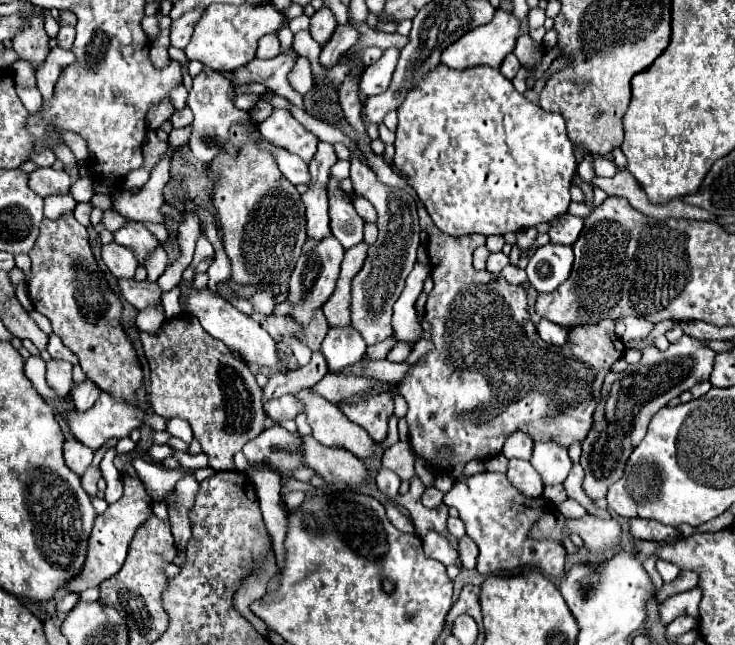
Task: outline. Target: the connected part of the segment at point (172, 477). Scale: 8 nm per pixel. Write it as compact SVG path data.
M138 455L132 459L132 465L136 467L140 479L146 485L146 491L150 493L150 497L154 501L163 501L166 493L173 489L174 485L186 475L184 471L174 469L172 471L162 471L162 467L158 467L154 463L148 463Z

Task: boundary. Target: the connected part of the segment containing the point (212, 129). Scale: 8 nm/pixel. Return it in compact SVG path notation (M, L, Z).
M204 67L204 71L192 79L192 91L188 93L188 99L186 99L186 107L190 107L190 111L194 113L194 121L190 125L192 133L190 133L188 147L200 163L210 163L216 157L216 153L222 149L230 157L236 157L238 147L230 141L230 127L240 123L240 125L248 125L252 129L248 113L234 107L232 95L234 95L232 83L210 67Z

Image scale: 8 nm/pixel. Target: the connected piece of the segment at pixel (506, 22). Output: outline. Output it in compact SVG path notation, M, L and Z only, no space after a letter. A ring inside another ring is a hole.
M498 9L496 15L494 15L494 19L488 25L482 25L478 29L472 29L470 33L464 33L464 37L460 37L458 41L454 41L454 45L446 47L442 51L440 63L446 65L446 67L450 67L450 69L458 69L458 71L468 69L468 67L476 67L476 65L488 65L488 67L498 69L500 63L502 63L502 59L510 51L514 51L518 31L520 31L518 19L510 11Z

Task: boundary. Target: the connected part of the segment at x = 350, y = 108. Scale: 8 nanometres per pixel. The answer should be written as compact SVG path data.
M346 77L346 81L338 89L338 101L344 111L344 117L358 133L358 147L370 161L372 171L378 179L390 187L402 187L408 190L418 203L420 227L428 233L428 259L432 265L432 281L434 289L428 295L426 303L426 321L430 323L430 341L434 345L418 363L410 367L404 381L400 381L394 391L406 397L408 413L408 441L412 451L426 461L430 469L438 469L440 451L450 451L450 457L442 465L442 469L450 471L454 465L466 465L468 461L486 461L494 455L502 453L502 445L506 437L514 431L524 431L532 441L554 441L562 447L570 447L572 443L582 443L594 423L592 415L598 405L600 389L604 377L610 373L612 365L624 355L624 343L614 333L614 321L600 321L596 325L578 325L570 329L568 341L562 347L548 345L540 341L536 327L528 313L528 295L522 285L510 285L502 273L494 275L490 271L476 271L472 267L472 253L476 247L484 245L486 239L482 235L466 235L466 237L450 237L432 225L430 215L426 213L422 201L406 185L406 177L392 171L388 163L380 155L374 155L370 149L370 139L364 131L360 119L360 101L358 101L358 81L354 77Z

